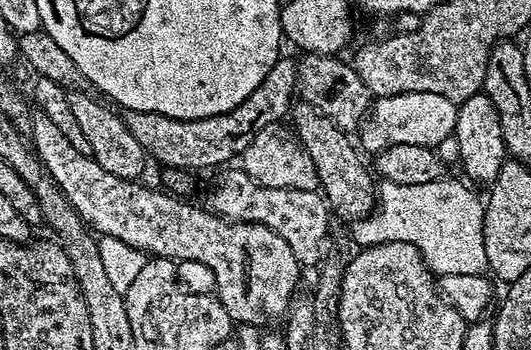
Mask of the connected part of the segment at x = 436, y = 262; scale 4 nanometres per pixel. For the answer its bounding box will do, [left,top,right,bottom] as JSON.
[352,177,487,275]

